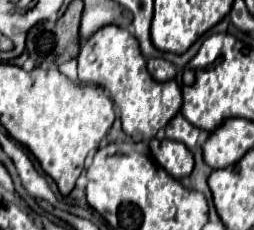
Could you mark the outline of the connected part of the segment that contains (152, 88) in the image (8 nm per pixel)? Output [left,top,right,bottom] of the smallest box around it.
[78,26,182,142]

